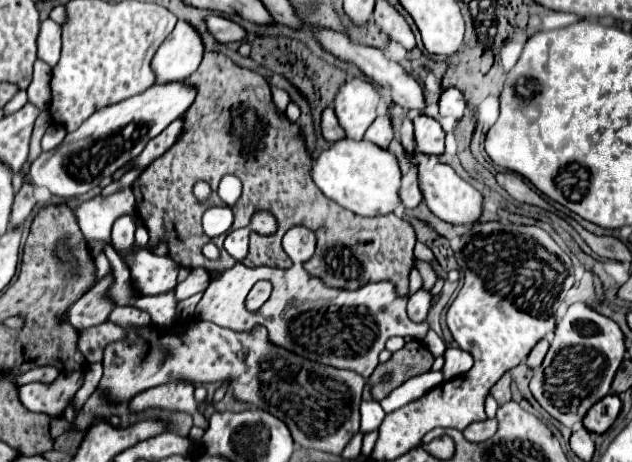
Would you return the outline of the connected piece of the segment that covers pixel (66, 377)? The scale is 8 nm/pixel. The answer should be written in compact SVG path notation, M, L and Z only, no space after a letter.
M63 371L59 373L59 377L53 383L27 383L19 387L19 401L33 413L45 413L51 419L59 419L63 417L63 411L69 407L69 403L73 401L75 393L79 391L79 387L83 385L83 371Z

